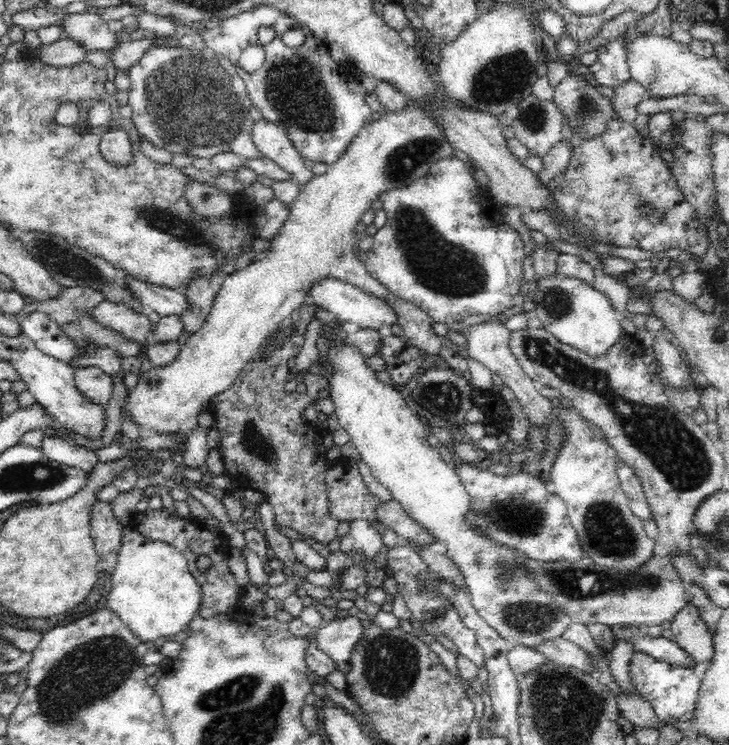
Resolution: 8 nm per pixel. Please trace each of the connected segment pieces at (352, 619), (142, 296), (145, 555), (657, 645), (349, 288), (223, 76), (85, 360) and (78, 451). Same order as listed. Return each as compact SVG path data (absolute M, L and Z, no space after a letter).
M341 615L334 620L323 624L319 629L317 629L317 633L315 634L315 642L318 645L318 648L330 657L330 660L335 663L335 666L342 664L342 662L346 662L350 658L350 653L363 637L364 631L367 628L362 625L362 617L362 615Z
M129 276L128 289L144 307L144 310L157 312L161 317L167 315L181 316L191 303L182 290L156 286Z
M130 526L123 528L111 590L105 608L114 611L142 642L187 630L200 608L200 584L188 571L186 557L164 541L150 540Z
M616 625L611 627L616 640L627 640L633 644L634 652L644 652L657 658L660 662L668 662L671 665L680 665L692 669L696 662L693 658L678 646L676 641L665 637L653 637L648 635L646 626L633 627L628 625Z
M326 278L315 283L308 290L308 296L312 297L313 304L332 313L336 318L344 322L354 322L360 328L371 328L379 332L387 331L394 324L398 324L396 312L386 305L380 298L368 295L358 287L342 282L334 278Z
M167 41L148 47L142 58L127 72L132 86L129 105L132 107L132 128L139 138L146 139L156 148L190 158L209 158L220 153L234 153L244 159L263 158L251 137L253 121L250 117L251 98L245 81L237 73L237 66L227 58L218 56L212 49L181 48Z
M90 344L86 350L88 351L76 356L69 365L75 369L94 366L112 377L124 379L126 372L122 367L122 357L118 356L118 353L114 353L114 349L97 349L97 346Z
M44 436L40 451L46 457L58 463L66 464L89 473L94 466L98 466L98 456L95 450L76 445L65 437Z

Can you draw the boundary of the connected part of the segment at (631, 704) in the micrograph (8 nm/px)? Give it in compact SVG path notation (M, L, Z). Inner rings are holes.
M622 691L617 696L617 705L620 716L634 725L634 728L661 728L660 721L656 717L652 705L646 699L636 696L634 693Z

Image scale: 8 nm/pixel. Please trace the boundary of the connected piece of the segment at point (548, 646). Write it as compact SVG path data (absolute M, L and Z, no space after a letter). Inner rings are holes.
M562 637L552 638L548 642L538 644L534 649L540 651L547 660L561 666L572 666L582 672L590 674L590 653L580 648L577 644Z

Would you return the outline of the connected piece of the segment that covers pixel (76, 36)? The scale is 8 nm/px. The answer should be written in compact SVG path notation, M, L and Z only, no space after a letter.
M92 9L80 14L67 14L62 20L63 35L88 50L109 52L116 47L120 36L110 31L106 21Z

